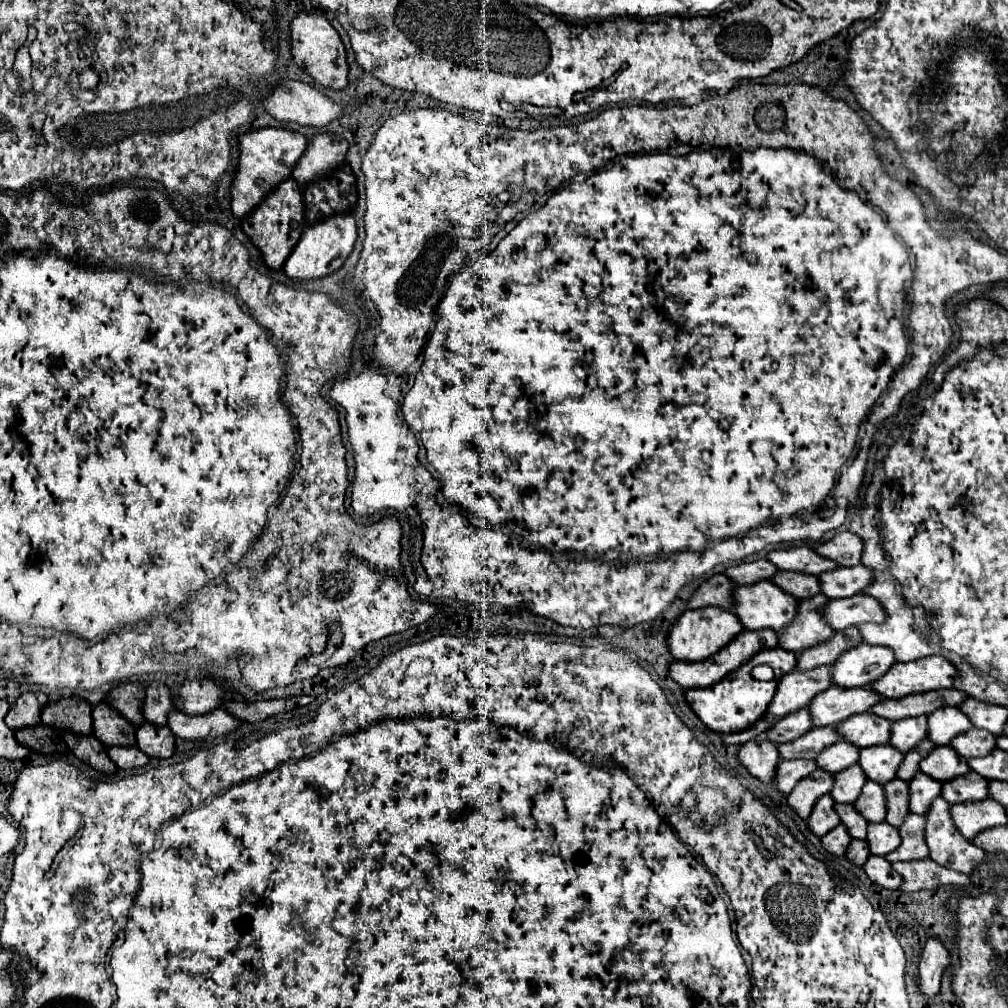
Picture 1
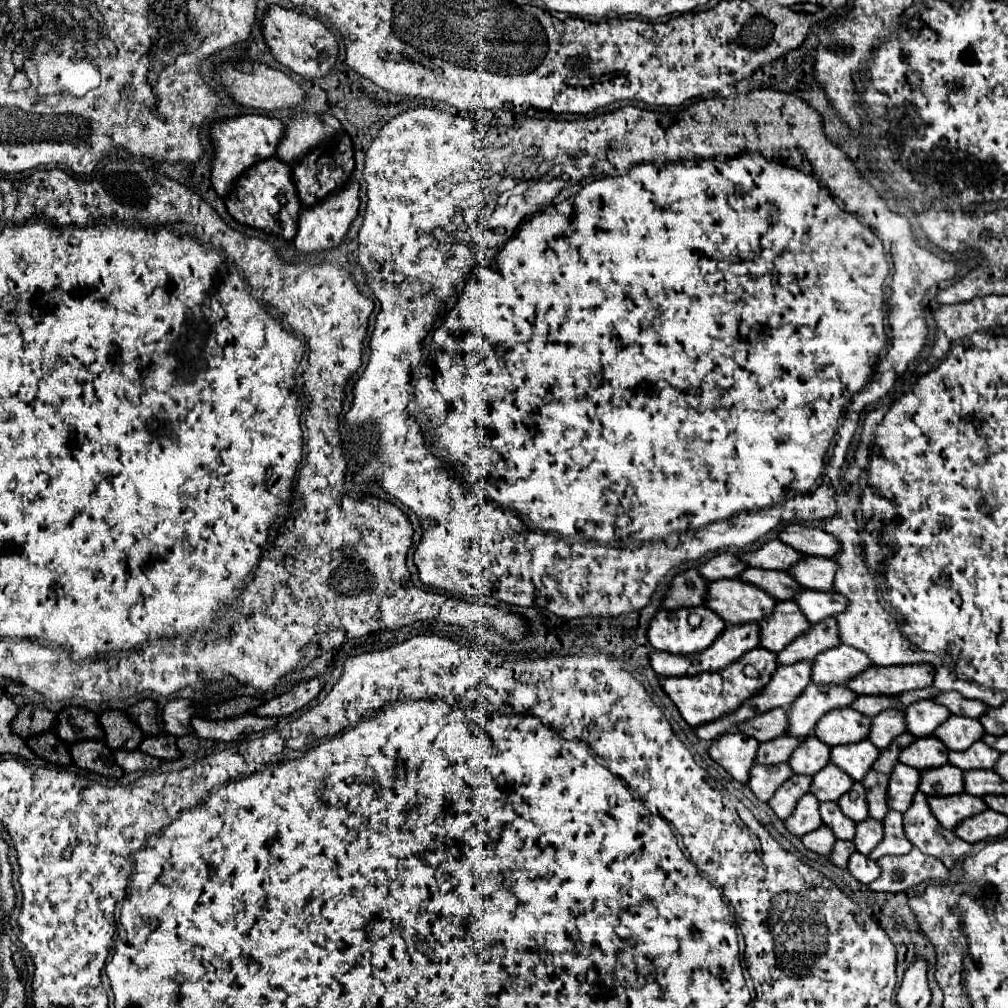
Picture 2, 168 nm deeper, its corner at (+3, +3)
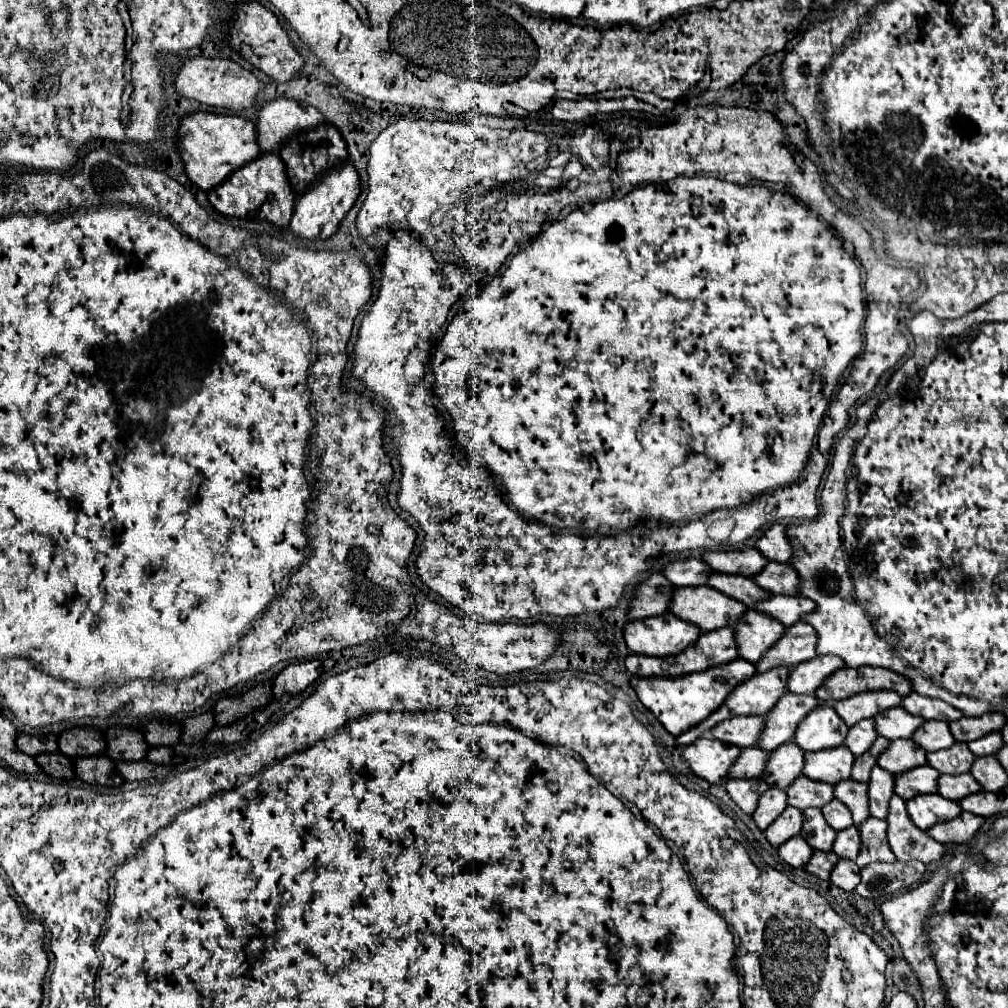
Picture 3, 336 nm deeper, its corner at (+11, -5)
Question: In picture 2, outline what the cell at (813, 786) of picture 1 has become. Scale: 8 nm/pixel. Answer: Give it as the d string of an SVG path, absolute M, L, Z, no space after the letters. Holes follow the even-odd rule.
M791 775L781 789L775 791L773 799L769 799L769 807L775 811L779 819L787 819L787 815L793 813L797 801L809 793L809 777L805 775Z

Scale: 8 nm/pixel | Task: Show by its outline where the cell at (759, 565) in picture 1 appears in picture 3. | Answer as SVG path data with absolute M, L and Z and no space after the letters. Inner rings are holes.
M685 559L669 563L663 573L677 587L687 587L687 585L705 585L713 575L713 569L701 559Z

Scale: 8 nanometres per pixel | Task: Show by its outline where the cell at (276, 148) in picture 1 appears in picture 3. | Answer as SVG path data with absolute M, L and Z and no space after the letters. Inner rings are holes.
M193 113L183 117L179 127L179 143L185 161L185 171L193 183L209 191L223 183L237 167L243 167L261 155L257 143L257 127L253 121L235 115Z

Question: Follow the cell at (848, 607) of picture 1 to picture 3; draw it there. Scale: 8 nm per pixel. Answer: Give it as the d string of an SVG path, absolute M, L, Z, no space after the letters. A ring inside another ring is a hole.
M773 595L773 599L761 603L761 607L755 607L761 613L767 613L781 621L785 627L795 625L803 621L803 615L813 613L817 609L817 603L813 603L809 597L803 595Z

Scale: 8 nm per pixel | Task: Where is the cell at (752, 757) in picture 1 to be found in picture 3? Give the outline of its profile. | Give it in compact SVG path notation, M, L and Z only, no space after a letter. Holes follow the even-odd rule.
M697 739L687 745L683 757L689 761L689 767L695 775L703 777L709 783L725 783L729 769L737 761L741 749L729 743L721 743L717 739Z

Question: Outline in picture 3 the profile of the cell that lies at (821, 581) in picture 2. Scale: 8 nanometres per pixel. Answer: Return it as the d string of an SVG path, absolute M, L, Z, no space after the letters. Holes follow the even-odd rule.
M771 561L759 575L753 577L759 587L773 591L773 595L799 595L801 579L799 573L787 563Z

